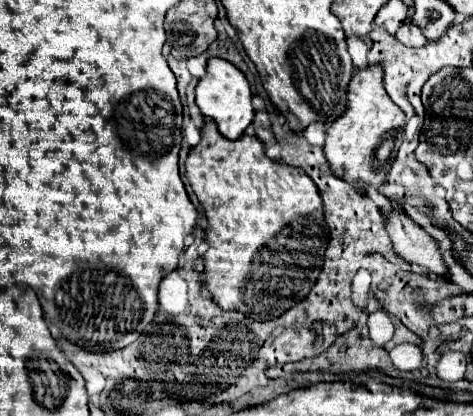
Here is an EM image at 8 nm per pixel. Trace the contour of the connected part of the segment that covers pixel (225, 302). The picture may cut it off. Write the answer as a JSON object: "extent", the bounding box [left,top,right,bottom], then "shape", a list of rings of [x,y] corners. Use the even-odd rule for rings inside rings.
{"extent":[186,120,330,322],"shape":[[[210,120],[202,126],[202,140],[188,154],[186,178],[208,220],[206,242],[210,248],[202,254],[202,260],[204,286],[210,298],[222,310],[238,310],[258,322],[274,320],[304,300],[322,272],[324,252],[330,240],[322,200],[310,176],[294,166],[270,160],[264,154],[264,144],[256,136],[244,134],[238,140],[226,140]]]}

